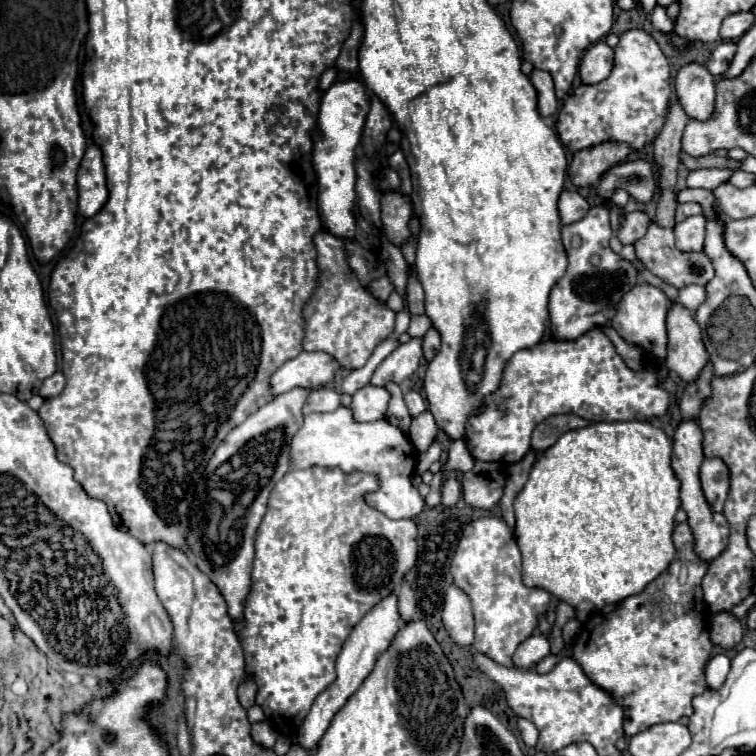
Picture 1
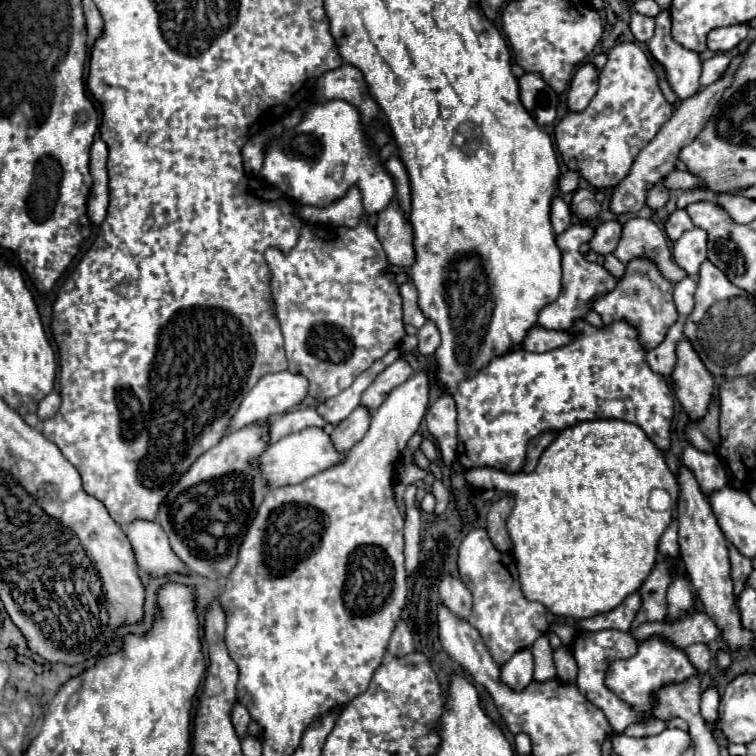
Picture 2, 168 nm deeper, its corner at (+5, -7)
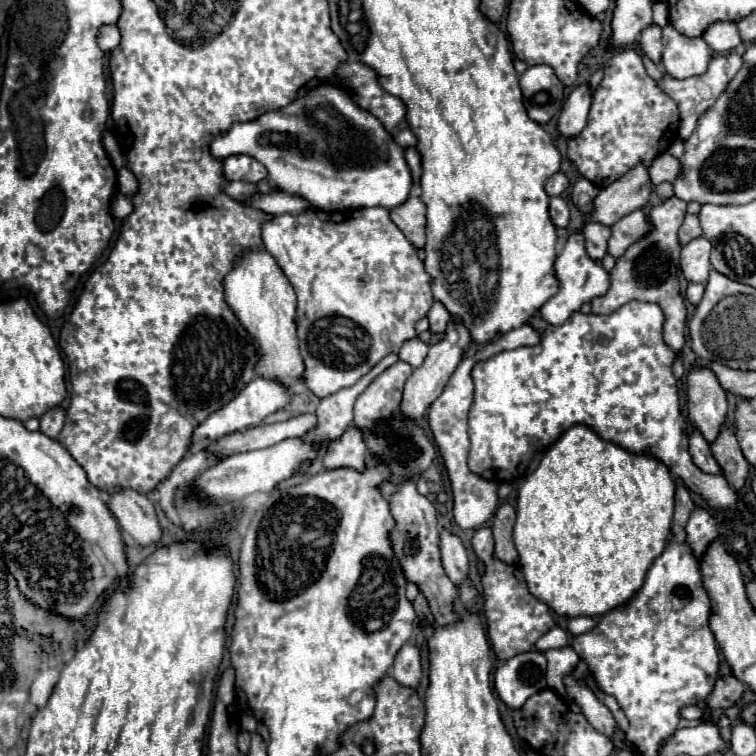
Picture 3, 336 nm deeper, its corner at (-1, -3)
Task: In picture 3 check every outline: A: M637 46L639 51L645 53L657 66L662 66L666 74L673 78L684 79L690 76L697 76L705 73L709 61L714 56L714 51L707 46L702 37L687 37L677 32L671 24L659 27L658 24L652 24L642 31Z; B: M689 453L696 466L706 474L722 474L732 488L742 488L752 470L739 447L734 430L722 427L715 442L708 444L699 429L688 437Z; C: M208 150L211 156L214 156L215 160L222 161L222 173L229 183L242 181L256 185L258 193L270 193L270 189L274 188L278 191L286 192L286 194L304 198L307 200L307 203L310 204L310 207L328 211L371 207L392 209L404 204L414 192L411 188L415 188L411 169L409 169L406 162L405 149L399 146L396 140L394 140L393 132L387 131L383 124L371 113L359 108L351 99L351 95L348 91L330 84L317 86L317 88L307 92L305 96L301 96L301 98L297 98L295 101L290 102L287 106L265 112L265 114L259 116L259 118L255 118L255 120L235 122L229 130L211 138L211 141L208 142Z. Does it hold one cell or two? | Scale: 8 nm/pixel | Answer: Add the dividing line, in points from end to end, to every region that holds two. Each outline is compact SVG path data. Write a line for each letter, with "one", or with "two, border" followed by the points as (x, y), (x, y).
A: two, border (662, 27), (661, 43), (663, 50), (661, 65)
B: two, border (710, 445), (714, 460), (722, 473)
C: two, border (221, 160), (235, 153), (246, 153), (254, 157), (266, 169), (266, 175), (255, 184)

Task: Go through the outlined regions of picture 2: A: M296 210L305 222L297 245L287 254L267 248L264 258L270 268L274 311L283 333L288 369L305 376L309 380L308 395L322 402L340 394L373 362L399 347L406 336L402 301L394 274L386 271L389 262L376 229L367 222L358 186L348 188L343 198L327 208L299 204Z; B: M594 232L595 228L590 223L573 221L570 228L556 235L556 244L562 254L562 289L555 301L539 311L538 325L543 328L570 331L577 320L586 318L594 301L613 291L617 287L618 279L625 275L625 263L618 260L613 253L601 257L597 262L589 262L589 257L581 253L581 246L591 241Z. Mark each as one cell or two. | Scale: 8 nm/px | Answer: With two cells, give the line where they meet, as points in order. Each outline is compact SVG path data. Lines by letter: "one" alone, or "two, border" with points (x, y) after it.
A: two, border (365, 215), (360, 218), (360, 221), (354, 227), (335, 226), (320, 222), (305, 223)
B: two, border (600, 261), (608, 271), (618, 278)

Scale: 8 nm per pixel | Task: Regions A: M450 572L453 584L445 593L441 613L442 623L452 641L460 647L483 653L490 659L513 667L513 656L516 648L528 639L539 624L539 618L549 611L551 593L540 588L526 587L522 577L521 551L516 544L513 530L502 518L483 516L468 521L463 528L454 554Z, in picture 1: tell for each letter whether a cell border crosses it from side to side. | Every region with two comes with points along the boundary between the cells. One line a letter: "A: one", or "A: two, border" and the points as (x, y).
A: two, border (453, 584), (459, 586), (471, 602), (474, 620), (472, 648)

